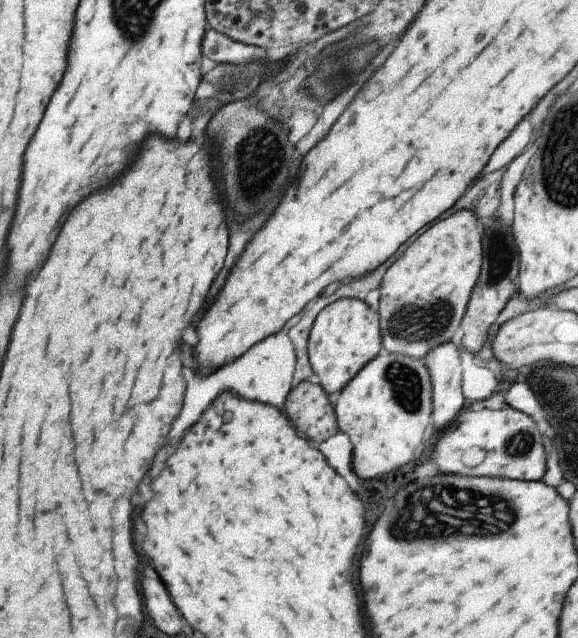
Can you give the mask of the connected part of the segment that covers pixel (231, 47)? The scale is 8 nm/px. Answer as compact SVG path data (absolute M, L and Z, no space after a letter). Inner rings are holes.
M213 29L202 35L201 53L216 63L243 64L267 59L264 48L234 41Z

